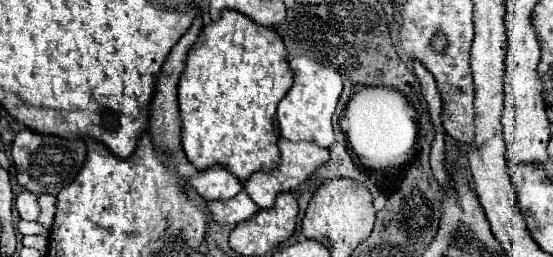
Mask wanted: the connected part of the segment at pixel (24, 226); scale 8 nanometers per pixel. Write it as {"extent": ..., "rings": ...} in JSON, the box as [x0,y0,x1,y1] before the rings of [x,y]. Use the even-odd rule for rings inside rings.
{"extent":[18,221,50,237],"rings":[[[20,221],[18,231],[24,235],[42,235],[42,237],[50,235],[50,231],[42,229],[42,225],[38,225],[38,221]]]}

